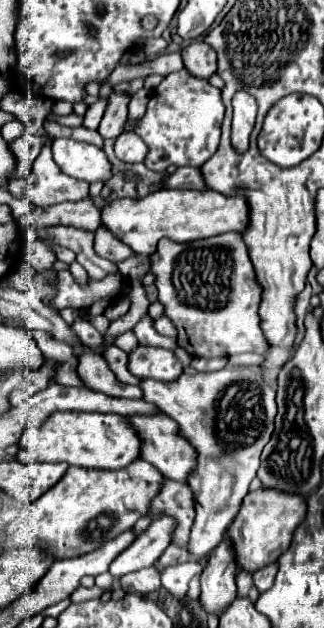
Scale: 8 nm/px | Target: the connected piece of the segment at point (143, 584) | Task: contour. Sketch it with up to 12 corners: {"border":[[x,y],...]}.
{"border":[[150,567],[126,575],[128,593],[148,595],[160,587],[160,573]]}

